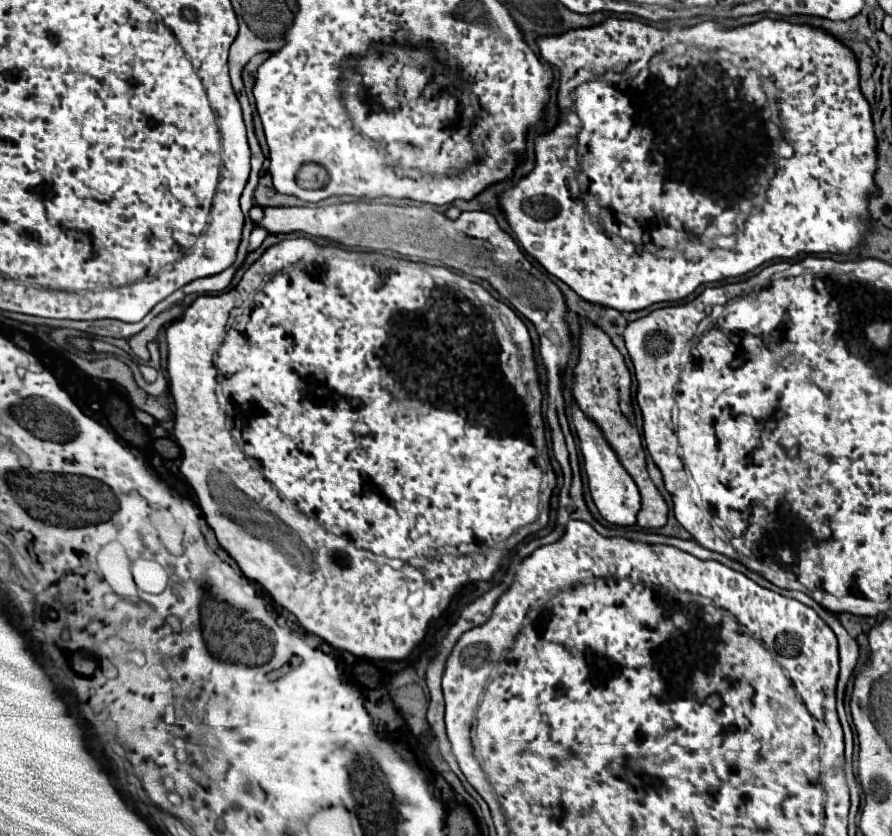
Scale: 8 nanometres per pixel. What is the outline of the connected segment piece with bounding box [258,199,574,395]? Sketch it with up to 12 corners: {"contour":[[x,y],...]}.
{"contour":[[384,201],[268,207],[268,233],[440,261],[540,335],[550,395],[572,355],[556,283],[484,211]]}

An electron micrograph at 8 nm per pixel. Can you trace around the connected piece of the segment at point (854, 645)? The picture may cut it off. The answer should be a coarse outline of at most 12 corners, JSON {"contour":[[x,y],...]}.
{"contour":[[780,589],[814,609],[836,633],[840,645],[838,705],[844,705],[844,689],[856,669],[860,647],[842,627],[838,617],[800,591]]}

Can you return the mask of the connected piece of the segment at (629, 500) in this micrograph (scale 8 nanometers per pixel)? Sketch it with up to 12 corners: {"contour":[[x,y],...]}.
{"contour":[[574,405],[600,515],[634,525],[640,495],[600,429]]}

